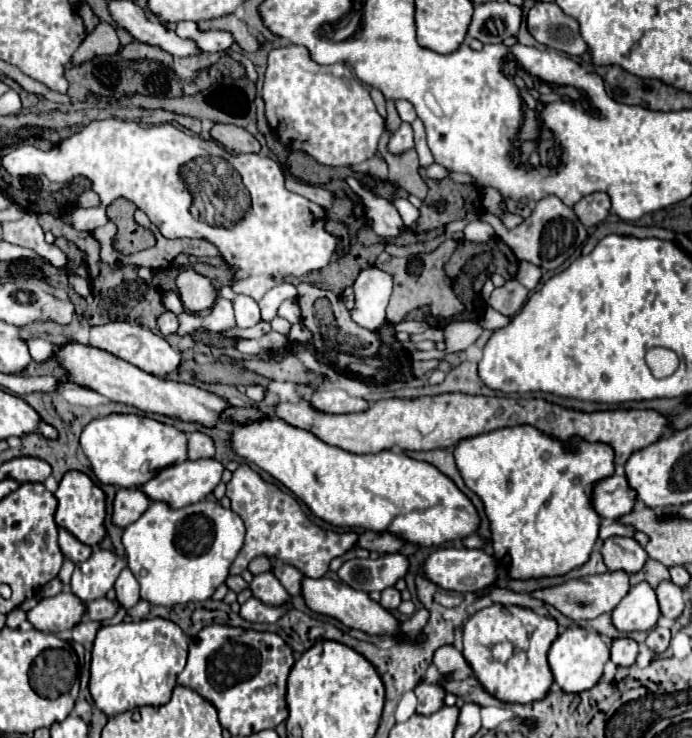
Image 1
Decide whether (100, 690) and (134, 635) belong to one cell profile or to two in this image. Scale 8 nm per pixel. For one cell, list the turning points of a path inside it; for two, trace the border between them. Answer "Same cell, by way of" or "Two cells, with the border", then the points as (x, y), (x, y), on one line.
Same cell, by way of (127, 668)

